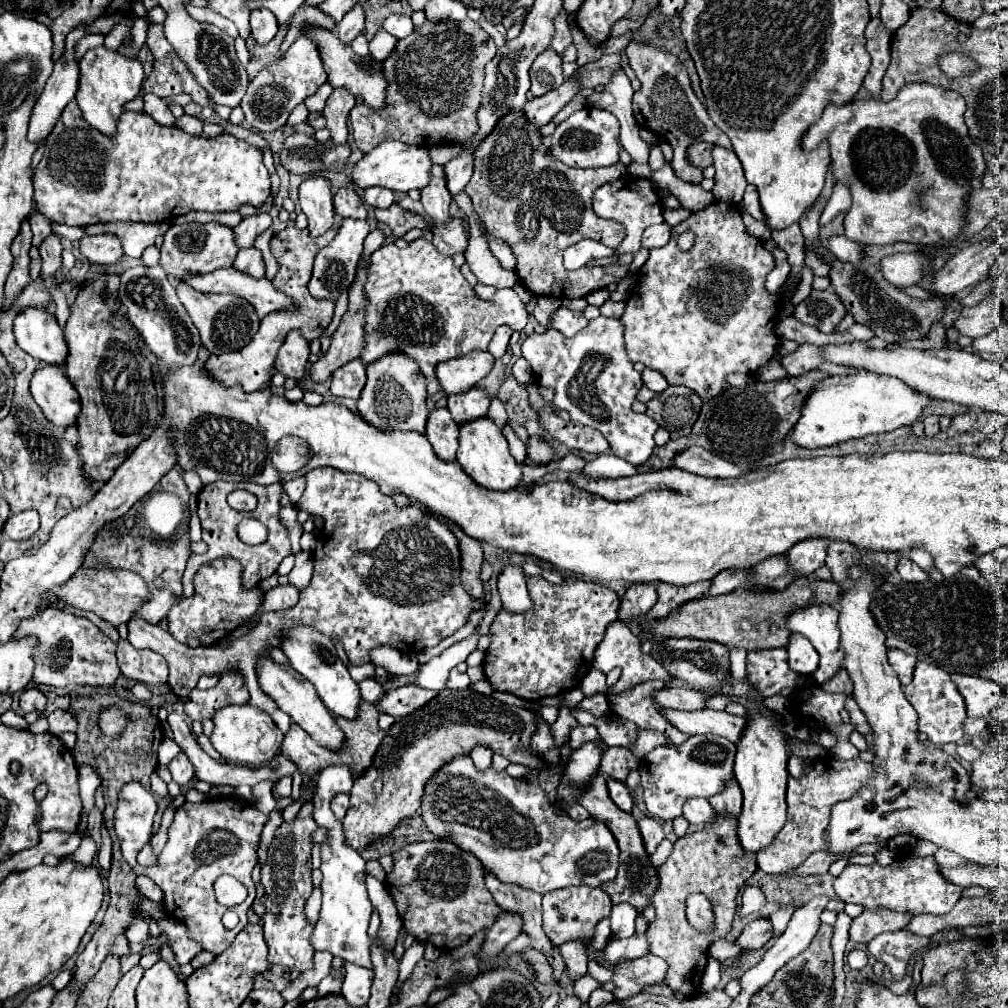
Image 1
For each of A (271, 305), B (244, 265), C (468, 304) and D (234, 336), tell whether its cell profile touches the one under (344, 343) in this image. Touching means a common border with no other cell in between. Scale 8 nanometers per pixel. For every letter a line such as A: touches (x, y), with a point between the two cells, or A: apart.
A: apart
B: apart
C: touches (364, 309)
D: apart

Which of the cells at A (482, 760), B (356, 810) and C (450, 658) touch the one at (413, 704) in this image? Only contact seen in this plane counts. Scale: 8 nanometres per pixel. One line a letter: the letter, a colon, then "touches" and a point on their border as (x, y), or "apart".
A: apart
B: touches (419, 708)
C: touches (426, 688)

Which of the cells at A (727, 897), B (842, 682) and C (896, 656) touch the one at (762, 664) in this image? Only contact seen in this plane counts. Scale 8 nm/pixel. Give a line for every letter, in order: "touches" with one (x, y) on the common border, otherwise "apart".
A: apart
B: apart
C: apart

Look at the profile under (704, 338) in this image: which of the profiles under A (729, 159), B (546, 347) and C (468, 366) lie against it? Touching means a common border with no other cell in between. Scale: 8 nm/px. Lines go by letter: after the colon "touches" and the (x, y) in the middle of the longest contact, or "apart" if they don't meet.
A: touches (727, 202)
B: touches (624, 341)
C: apart

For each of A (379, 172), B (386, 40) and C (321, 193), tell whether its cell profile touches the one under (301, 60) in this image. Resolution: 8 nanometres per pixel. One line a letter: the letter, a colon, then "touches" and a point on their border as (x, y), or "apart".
A: apart
B: apart
C: apart

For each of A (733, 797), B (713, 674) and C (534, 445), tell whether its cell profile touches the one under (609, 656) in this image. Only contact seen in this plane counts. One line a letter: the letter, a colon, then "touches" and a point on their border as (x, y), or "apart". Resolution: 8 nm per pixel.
A: apart
B: touches (661, 665)
C: apart

